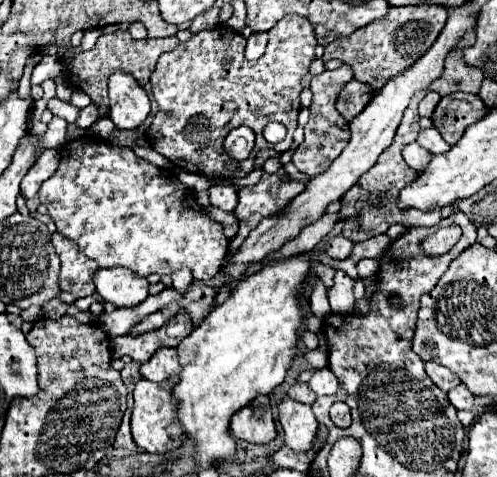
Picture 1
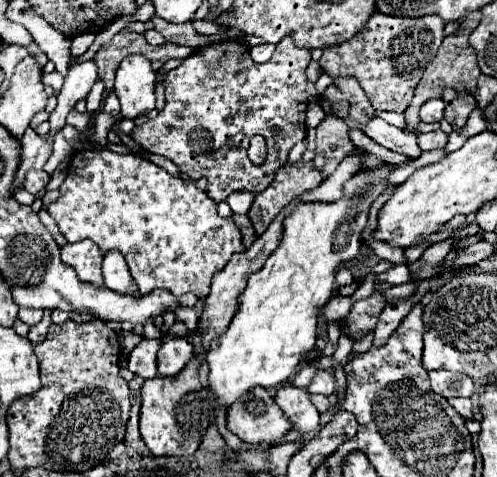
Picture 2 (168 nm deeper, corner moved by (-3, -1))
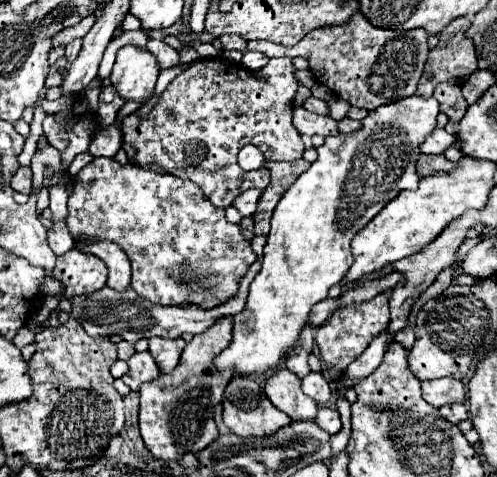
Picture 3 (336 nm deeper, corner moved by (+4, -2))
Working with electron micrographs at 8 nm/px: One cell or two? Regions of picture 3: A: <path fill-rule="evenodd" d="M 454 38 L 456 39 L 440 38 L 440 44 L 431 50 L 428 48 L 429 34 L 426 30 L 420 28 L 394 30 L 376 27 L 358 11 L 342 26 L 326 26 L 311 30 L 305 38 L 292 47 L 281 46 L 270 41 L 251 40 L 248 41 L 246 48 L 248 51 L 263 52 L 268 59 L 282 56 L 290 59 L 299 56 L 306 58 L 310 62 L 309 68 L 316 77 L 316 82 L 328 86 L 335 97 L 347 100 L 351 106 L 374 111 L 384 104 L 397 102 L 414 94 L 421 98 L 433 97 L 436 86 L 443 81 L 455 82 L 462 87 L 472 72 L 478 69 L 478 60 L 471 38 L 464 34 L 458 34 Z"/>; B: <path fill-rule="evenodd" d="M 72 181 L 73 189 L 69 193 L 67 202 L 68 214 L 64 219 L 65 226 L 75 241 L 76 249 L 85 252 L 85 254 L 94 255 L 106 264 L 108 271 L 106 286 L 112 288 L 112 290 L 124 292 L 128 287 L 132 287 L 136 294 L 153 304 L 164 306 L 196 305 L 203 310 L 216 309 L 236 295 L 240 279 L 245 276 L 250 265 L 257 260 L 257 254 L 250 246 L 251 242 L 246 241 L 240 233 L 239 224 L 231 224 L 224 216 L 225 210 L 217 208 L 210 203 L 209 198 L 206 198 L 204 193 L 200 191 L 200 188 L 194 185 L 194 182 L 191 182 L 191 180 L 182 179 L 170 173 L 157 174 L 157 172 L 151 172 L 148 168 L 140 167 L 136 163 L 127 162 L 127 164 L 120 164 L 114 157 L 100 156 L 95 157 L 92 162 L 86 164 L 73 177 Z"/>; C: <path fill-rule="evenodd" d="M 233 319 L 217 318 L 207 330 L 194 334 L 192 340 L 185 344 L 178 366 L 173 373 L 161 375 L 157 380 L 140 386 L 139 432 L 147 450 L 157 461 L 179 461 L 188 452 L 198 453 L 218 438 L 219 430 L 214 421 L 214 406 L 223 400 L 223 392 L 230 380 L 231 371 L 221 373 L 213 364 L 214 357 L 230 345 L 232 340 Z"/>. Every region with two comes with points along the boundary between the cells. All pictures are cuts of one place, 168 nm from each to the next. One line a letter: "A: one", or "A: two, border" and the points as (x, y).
A: two, border (430, 49), (425, 59), (424, 68), (419, 77), (415, 93)
B: two, border (75, 243), (93, 242), (102, 239), (113, 241), (124, 252), (129, 261), (131, 286)
C: one

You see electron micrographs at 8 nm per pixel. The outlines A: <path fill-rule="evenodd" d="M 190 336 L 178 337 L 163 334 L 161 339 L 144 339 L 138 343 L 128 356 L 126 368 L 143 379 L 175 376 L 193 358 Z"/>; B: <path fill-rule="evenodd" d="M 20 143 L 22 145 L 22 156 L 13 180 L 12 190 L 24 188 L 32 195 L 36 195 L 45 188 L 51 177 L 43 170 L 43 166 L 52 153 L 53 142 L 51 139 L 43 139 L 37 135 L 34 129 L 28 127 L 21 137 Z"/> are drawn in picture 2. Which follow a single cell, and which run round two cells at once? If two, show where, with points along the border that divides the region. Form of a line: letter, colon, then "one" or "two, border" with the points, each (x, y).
A: two, border (160, 340), (156, 354), (158, 375)
B: two, border (42, 170), (30, 169), (22, 178), (22, 187)

